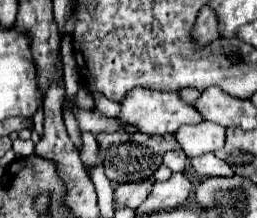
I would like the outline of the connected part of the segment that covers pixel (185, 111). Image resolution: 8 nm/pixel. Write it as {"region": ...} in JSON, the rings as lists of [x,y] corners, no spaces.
{"region":[[[131,89],[119,105],[121,105],[121,111],[115,119],[121,123],[127,123],[127,125],[133,125],[139,133],[147,133],[147,135],[175,133],[181,125],[203,121],[203,117],[199,117],[199,113],[193,109],[193,105],[183,103],[175,91],[173,93],[155,93],[151,89]]]}

